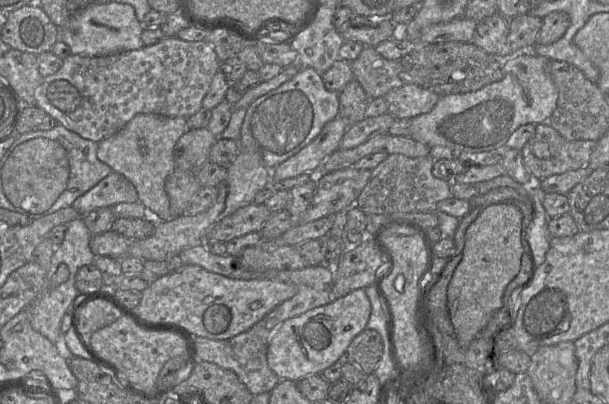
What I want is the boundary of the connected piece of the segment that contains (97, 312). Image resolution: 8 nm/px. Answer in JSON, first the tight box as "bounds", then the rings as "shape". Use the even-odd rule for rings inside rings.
{"bounds":[78,300,121,347],"shape":[[[94,300],[80,310],[78,328],[85,341],[92,347],[91,337],[93,333],[112,324],[121,316],[120,311],[106,300]]]}

